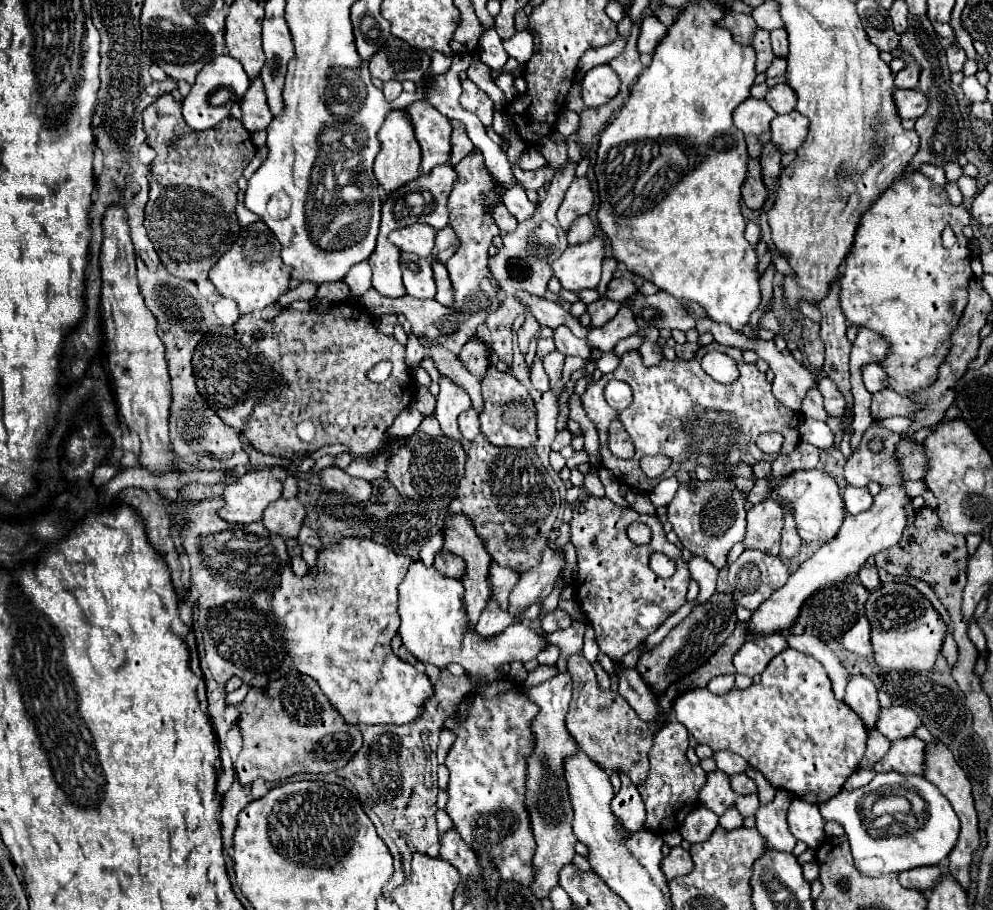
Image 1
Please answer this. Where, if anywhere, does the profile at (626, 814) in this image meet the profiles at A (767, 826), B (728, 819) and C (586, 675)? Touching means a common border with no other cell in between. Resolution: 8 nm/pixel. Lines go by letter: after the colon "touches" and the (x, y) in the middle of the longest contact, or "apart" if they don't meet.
A: apart
B: apart
C: touches (629, 779)

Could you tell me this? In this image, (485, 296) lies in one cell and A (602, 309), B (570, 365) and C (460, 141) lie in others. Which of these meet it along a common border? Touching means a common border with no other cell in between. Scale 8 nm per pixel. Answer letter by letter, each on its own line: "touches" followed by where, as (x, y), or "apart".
A: apart
B: apart
C: touches (464, 157)

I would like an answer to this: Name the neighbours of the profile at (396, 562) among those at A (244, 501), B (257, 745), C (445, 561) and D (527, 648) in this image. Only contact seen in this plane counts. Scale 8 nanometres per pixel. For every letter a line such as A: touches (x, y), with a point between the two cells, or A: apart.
A: touches (232, 522)
B: touches (320, 690)
C: apart
D: touches (398, 597)

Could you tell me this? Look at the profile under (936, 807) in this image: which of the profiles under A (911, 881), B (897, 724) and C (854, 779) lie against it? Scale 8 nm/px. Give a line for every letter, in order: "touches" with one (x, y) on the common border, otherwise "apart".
A: touches (917, 866)
B: apart
C: touches (860, 787)

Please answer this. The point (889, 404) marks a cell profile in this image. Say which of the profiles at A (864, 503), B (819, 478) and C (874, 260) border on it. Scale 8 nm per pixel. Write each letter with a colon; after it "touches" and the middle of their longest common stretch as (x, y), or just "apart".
A: apart
B: apart
C: touches (896, 391)

